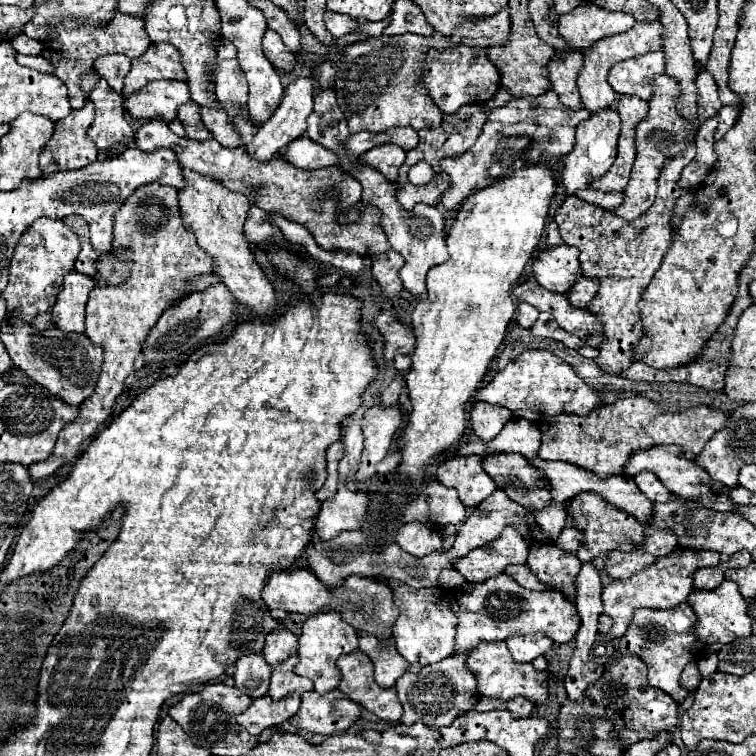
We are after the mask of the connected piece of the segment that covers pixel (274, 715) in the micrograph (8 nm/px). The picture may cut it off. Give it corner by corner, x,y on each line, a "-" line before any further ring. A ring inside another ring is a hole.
265,695
255,699
247,711
237,715
237,723
245,727
251,735
259,735
263,729
271,725
279,725
289,717
293,717
299,705
301,705
301,699
295,695
285,697
281,701
273,701
269,695

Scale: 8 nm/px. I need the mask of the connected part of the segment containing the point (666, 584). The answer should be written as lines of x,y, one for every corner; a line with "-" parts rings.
685,549
685,551
673,551
667,557
659,557
655,565
649,569
635,573
633,577
625,581
613,581
603,589
603,607
605,613
611,615
613,619
613,637
621,637
629,623
633,621
633,611
637,609
671,609
683,601
687,601
691,589
693,589
693,573
701,567
713,567
721,561
721,555
715,551
695,551
695,549

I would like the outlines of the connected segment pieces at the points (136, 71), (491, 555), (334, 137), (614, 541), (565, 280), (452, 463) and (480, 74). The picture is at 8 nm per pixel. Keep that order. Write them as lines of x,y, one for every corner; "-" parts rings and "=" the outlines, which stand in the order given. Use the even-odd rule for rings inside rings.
169,43
151,45
141,57
131,61
131,71
125,77
123,95
137,93
141,87
155,79
177,79
187,81
179,51
=
507,527
497,541
485,547
477,547
469,551
469,555
459,559
455,569
467,581
481,583
485,579
501,575
507,565
525,563
527,553
529,553
529,547
523,541
523,537
515,529
=
317,91
315,109
307,119
307,137
317,139
327,149
337,149
349,135
345,115
335,101
335,91
=
579,493
575,497
575,501
569,505
569,513
575,519
575,527
581,529
585,533
585,541
583,547
577,551
577,557
581,559
581,563
587,563
591,559
595,559
601,553
609,553
609,551
635,551
643,545
647,533
645,527
633,519
631,515
627,515
625,511
619,511
617,507
613,507
611,503
607,503
605,499
601,499
601,495
597,493
=
559,245
541,251
533,265
533,277
549,291
567,293
569,287
573,287
573,283
583,277
577,249
=
455,455
443,461
437,469
437,479
447,487
455,487
465,507
477,507
497,489
495,481
483,469
481,455
=
453,47
453,49
429,49
425,53
425,69
421,85
427,89
433,103
445,113
453,115
459,107
469,103
485,103
499,89
499,71
487,59
487,51
481,47

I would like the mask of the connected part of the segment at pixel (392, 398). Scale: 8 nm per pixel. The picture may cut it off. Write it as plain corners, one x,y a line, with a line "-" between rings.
395,379
383,393
381,393
381,405
397,405
399,403
399,393
401,393
401,379

